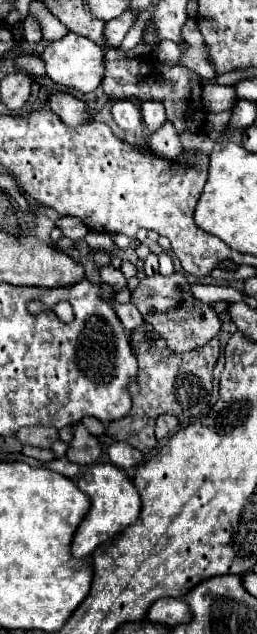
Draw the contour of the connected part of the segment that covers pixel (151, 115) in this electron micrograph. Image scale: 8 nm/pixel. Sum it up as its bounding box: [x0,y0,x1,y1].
[141,102,165,134]

